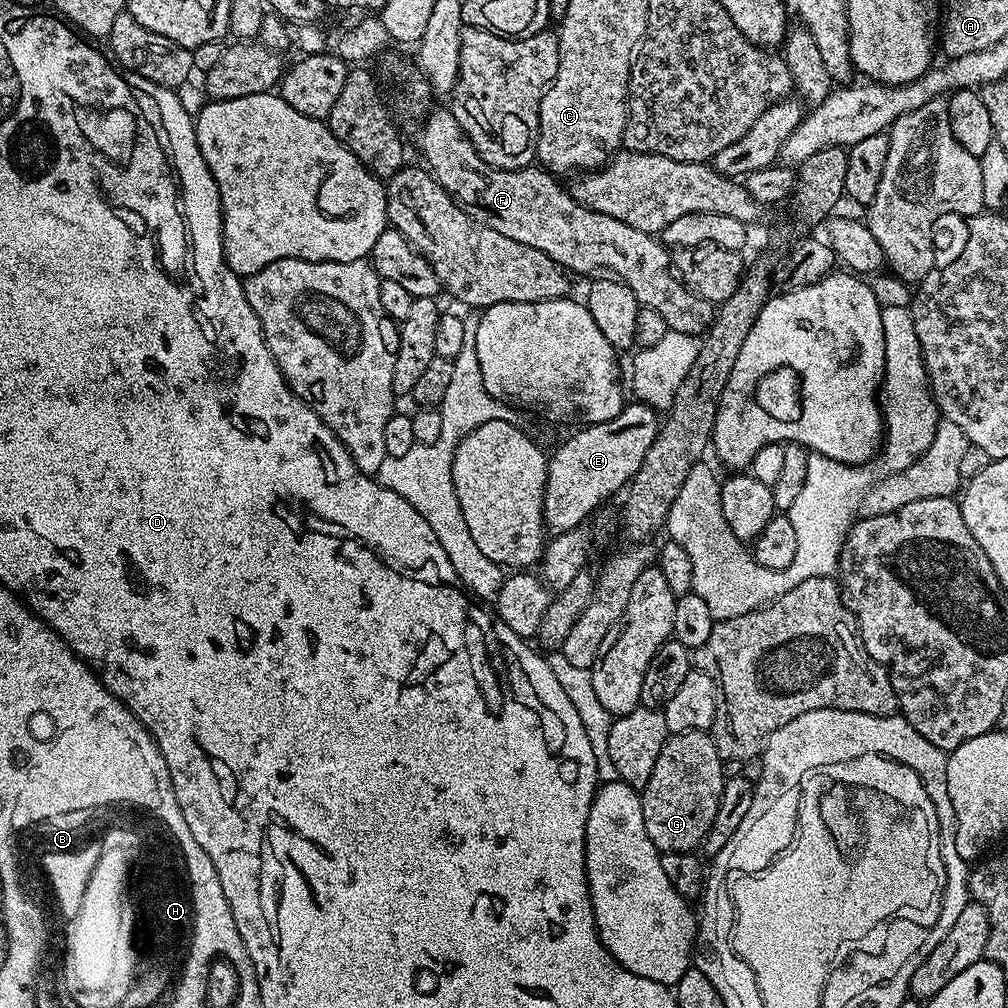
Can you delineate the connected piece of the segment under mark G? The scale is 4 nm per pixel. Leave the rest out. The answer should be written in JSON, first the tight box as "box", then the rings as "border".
{"box":[640,732,725,854],"border":[[[677,732],[669,735],[668,741],[662,746],[662,754],[658,754],[658,762],[654,762],[654,774],[650,774],[650,782],[640,792],[640,801],[642,802],[642,818],[646,822],[646,834],[654,842],[654,846],[663,854],[666,852],[696,852],[701,847],[714,822],[714,814],[718,814],[718,802],[722,798],[725,778],[722,774],[722,764],[718,750],[714,746],[711,735],[708,732]]]}

